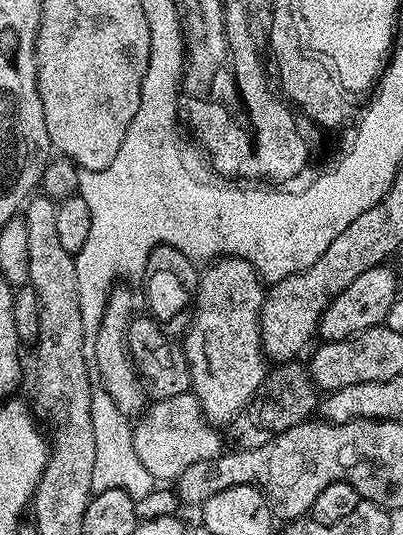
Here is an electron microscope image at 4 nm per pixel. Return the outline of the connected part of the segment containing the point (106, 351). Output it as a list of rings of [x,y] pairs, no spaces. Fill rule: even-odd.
[[[122,289],[112,291],[109,301],[105,305],[99,332],[93,341],[93,367],[97,372],[97,379],[108,391],[109,396],[113,397],[114,404],[121,409],[121,413],[128,417],[142,415],[149,403],[144,384],[141,382],[141,376],[134,359],[131,357],[131,346],[127,343],[127,337],[131,330],[131,320],[136,314],[134,311],[135,307],[131,304],[130,297]]]

